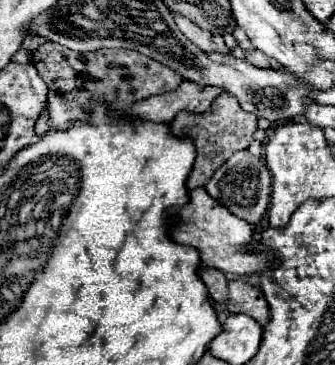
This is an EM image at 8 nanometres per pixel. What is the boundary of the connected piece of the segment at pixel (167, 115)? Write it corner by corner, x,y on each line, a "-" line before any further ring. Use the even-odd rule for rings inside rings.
183,80
179,88
171,92
151,96
143,102
133,104
129,108
129,114
139,116
143,120
151,120
151,122
171,122
175,114
183,108
187,108
189,112
207,112
215,96
219,96
223,90
225,88
211,88
211,86
203,88
195,82

